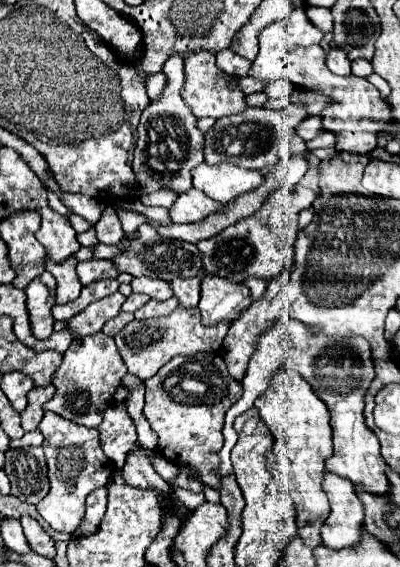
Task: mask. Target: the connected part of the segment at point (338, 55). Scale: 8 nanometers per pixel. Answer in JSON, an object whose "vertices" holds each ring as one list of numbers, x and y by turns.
{"vertices":[[330,46,328,58,326,58,326,66,330,68,330,72,340,74,340,76,350,76,350,60,344,54,344,50,340,50,338,46]]}

